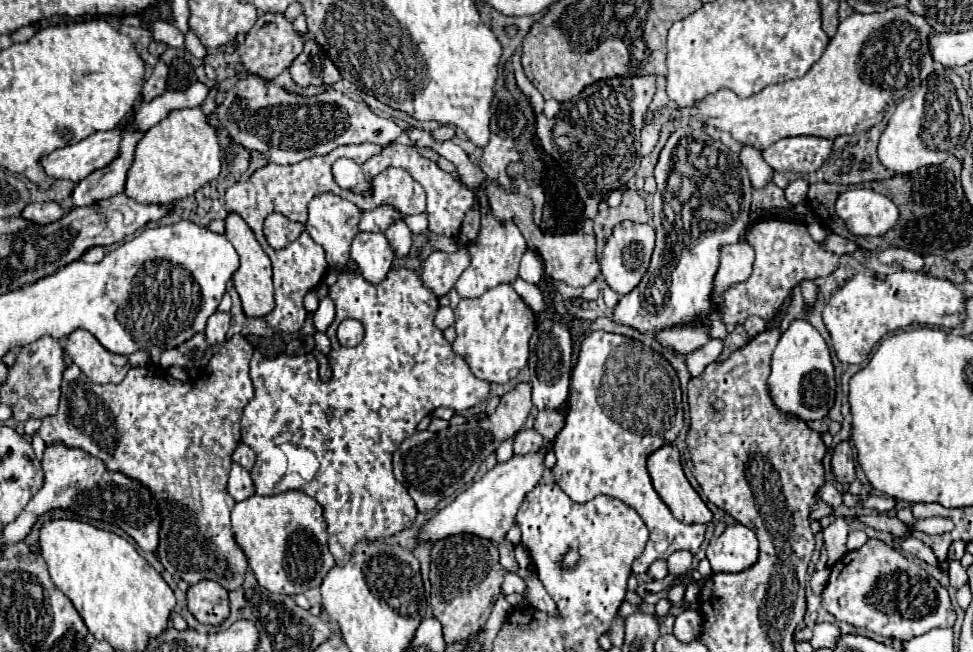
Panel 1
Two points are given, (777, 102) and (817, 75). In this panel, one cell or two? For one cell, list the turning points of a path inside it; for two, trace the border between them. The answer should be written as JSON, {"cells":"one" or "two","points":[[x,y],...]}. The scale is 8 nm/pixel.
{"cells":"one","points":[[781,107],[808,82]]}

